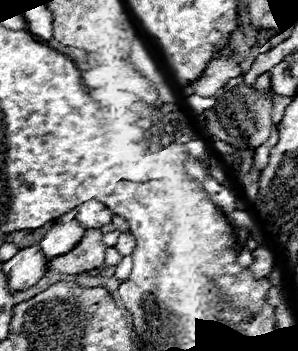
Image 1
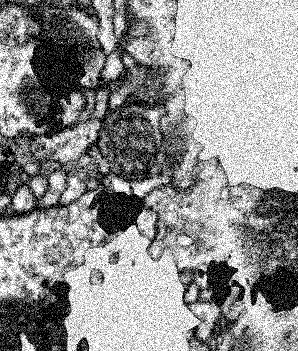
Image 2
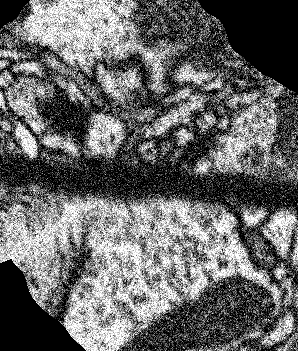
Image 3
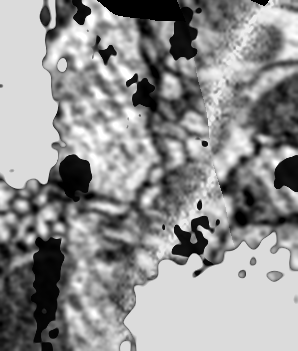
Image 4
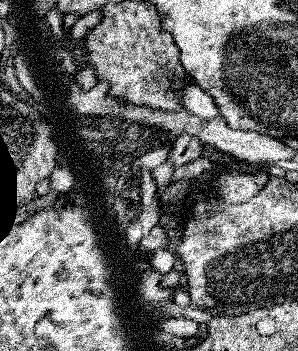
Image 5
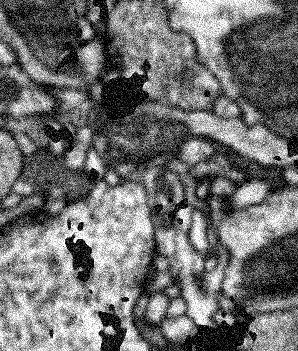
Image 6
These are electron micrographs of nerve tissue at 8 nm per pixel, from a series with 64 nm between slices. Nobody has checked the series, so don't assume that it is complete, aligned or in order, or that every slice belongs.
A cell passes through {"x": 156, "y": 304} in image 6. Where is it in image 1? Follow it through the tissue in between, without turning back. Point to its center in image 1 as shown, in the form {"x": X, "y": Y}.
{"x": 92, "y": 214}

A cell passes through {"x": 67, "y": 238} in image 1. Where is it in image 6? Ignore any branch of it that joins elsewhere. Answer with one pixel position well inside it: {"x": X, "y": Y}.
{"x": 174, "y": 327}

